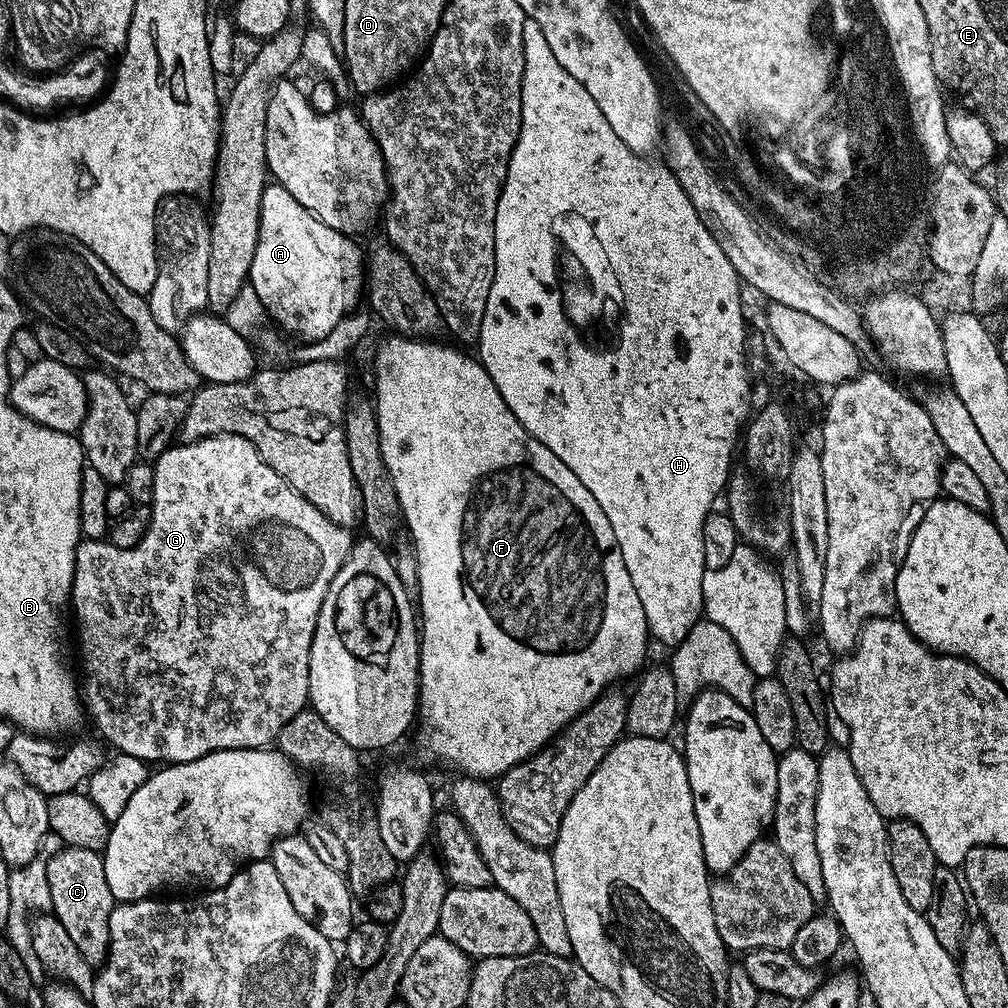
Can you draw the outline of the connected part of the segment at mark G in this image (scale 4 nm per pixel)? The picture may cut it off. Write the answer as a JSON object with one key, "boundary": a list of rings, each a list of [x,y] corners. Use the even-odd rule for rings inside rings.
{"boundary":[[[233,432],[207,436],[201,440],[180,442],[167,448],[154,462],[154,498],[152,525],[142,542],[133,548],[119,548],[107,539],[81,539],[74,558],[74,582],[70,601],[71,615],[76,615],[76,632],[80,635],[80,660],[88,675],[86,712],[96,728],[116,747],[117,753],[145,762],[185,764],[216,752],[219,748],[266,748],[279,737],[282,726],[309,707],[308,667],[310,646],[326,590],[334,582],[334,574],[352,552],[354,536],[318,510],[302,494],[298,494],[258,454],[246,438]]]}

